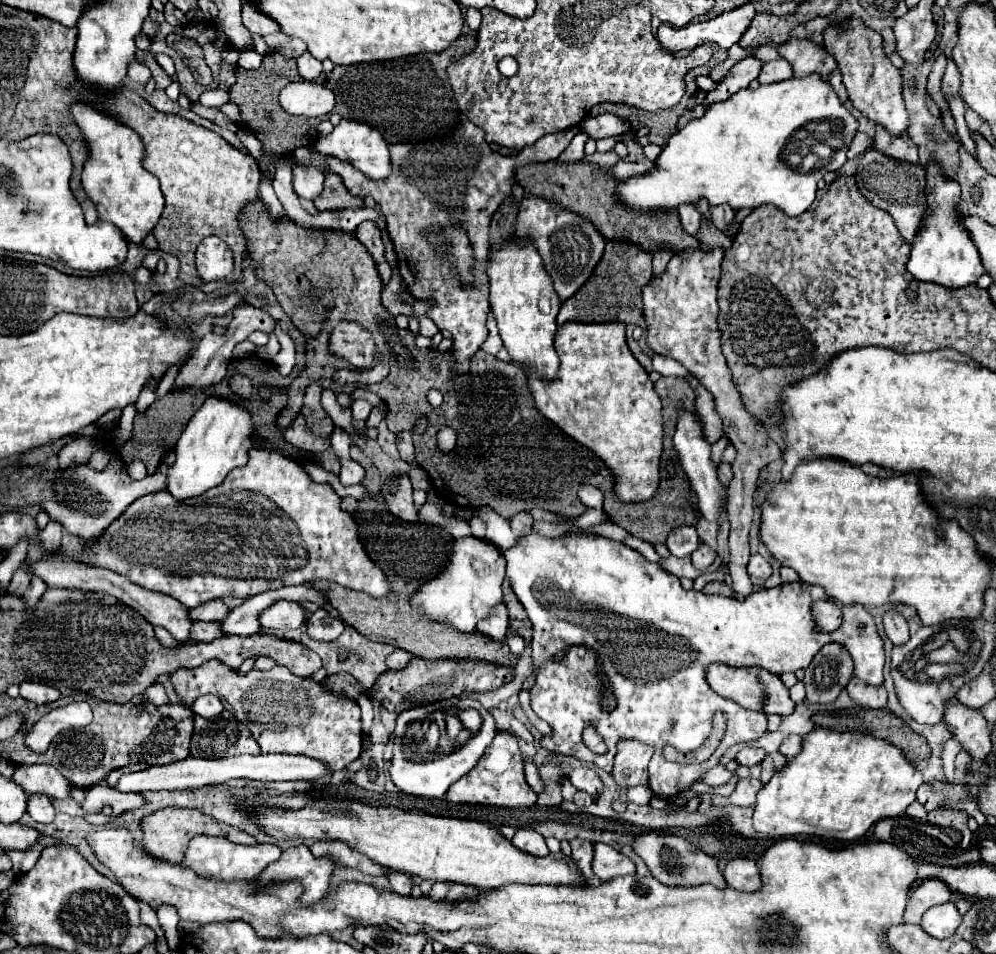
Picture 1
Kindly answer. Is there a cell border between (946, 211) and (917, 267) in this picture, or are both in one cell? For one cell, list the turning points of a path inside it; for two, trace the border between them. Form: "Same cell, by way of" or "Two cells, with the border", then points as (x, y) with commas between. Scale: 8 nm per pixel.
Same cell, by way of (942, 247), (920, 268)

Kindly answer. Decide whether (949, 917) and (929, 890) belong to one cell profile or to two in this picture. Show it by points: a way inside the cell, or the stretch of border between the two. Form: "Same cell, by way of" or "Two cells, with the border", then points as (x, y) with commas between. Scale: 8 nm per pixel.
Two cells, with the border (920, 924), (922, 915), (930, 907), (935, 907), (952, 900)

